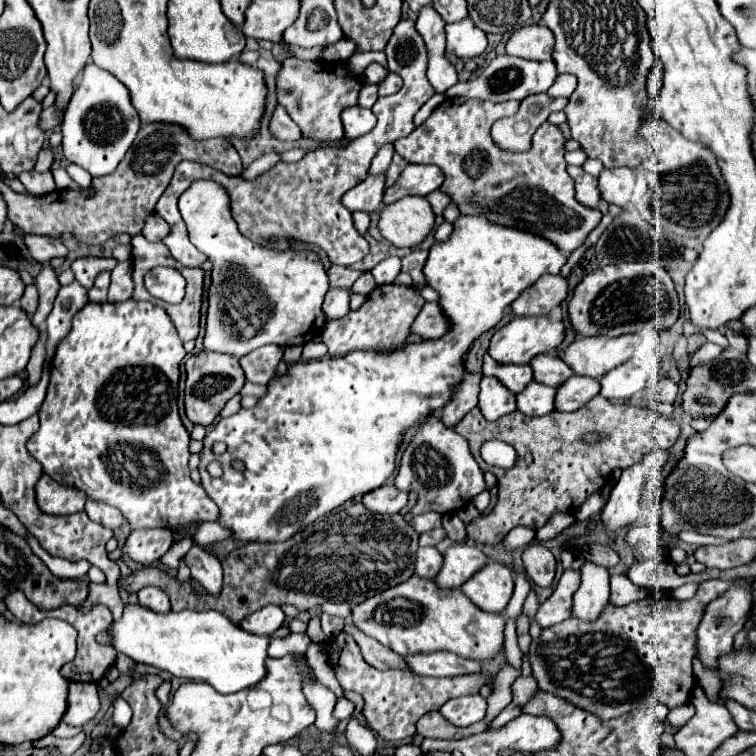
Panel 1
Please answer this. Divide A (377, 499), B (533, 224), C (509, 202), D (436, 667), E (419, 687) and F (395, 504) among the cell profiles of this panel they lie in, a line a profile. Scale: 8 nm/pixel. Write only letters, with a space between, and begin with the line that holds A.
A F
B C
D
E

